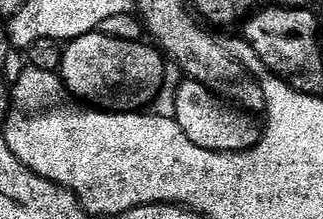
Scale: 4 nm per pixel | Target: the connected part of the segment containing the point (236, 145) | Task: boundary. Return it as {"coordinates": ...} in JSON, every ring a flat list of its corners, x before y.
{"coordinates":[[193,79,183,80,175,96,176,115,174,120,188,135,192,143,205,149,215,149,217,153,243,153,252,149,262,139,263,126,258,125,246,113,233,109,221,101,219,94,208,85]]}

